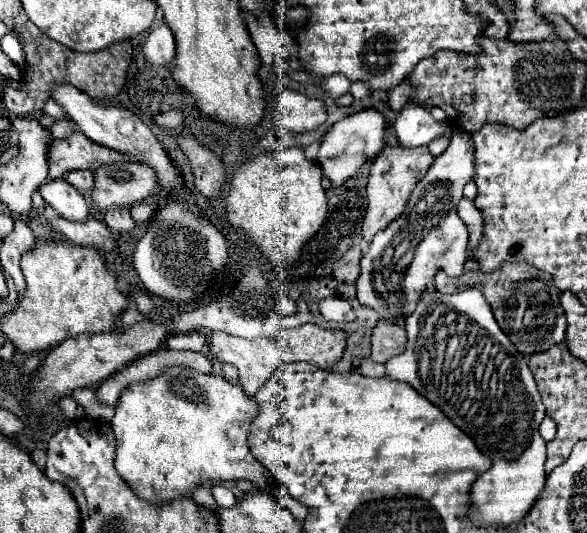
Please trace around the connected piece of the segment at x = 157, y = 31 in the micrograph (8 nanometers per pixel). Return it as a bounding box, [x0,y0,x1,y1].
[142,24,176,68]

